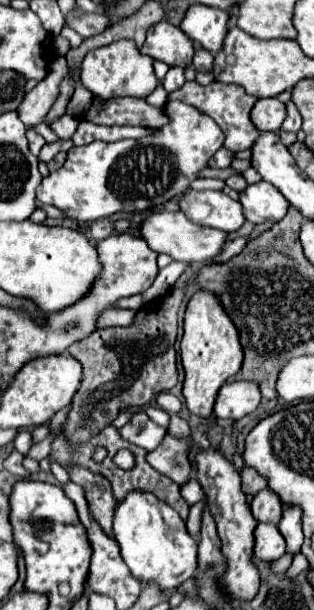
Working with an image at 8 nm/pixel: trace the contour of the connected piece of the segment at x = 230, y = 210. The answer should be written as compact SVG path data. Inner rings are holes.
M187 189L179 199L179 209L197 225L223 231L237 231L245 217L241 203L227 197L223 191L193 191Z

